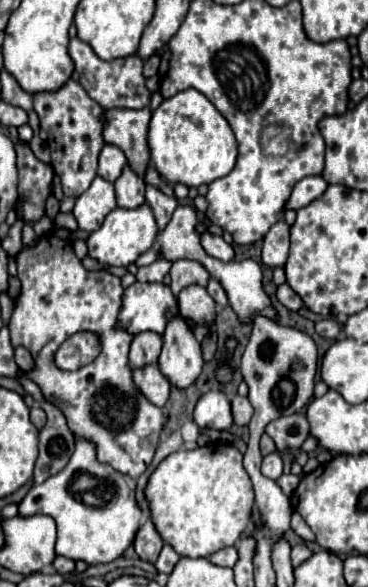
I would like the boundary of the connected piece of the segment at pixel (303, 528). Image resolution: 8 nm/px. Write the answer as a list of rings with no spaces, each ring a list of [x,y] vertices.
[[[295,511],[293,517],[291,517],[291,529],[293,529],[303,541],[313,541],[313,539],[315,539],[313,531],[309,529],[309,525],[303,521],[303,517],[301,517],[297,511]]]

